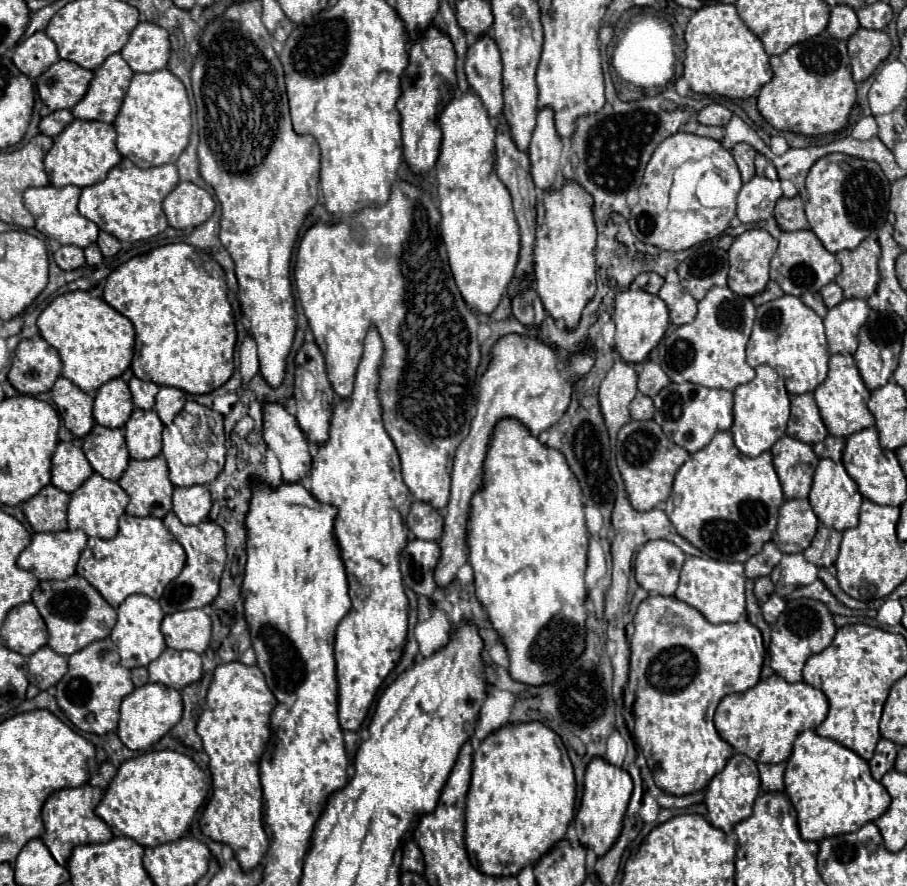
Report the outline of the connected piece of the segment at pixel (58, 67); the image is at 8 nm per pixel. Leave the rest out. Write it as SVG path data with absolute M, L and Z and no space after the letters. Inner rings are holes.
M59 60L37 78L37 90L49 110L71 110L87 92L91 78L91 70L69 60Z

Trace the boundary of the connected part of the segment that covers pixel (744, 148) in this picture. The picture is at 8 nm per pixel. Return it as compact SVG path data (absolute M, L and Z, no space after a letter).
M737 144L733 150L731 150L739 170L741 170L741 176L743 176L743 182L749 182L753 176L755 176L755 150L749 146L749 144Z

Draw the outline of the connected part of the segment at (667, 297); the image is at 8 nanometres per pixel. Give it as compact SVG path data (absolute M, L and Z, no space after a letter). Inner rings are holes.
M665 282L657 296L667 304L673 324L681 326L681 324L693 322L697 314L697 300L681 284Z

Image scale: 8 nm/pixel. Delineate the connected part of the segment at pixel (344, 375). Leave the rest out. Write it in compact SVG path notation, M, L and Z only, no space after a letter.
M397 182L385 206L365 208L335 226L317 222L309 228L299 244L295 260L299 300L309 320L315 344L325 358L329 382L339 398L349 398L353 392L355 372L359 358L363 356L363 340L369 328L375 326L379 330L385 348L377 386L383 424L399 452L403 482L415 500L427 502L437 510L445 508L449 502L453 456L457 446L467 438L475 416L473 386L481 362L477 340L479 320L455 286L439 222L439 210L427 192L413 184Z

